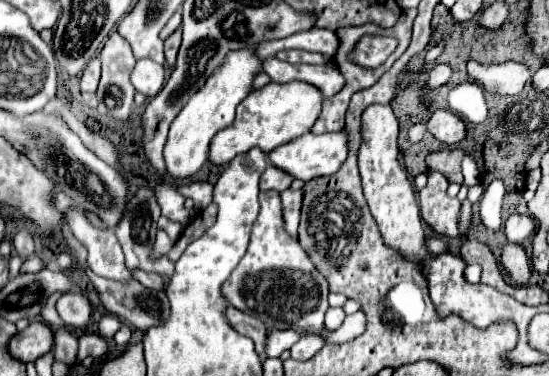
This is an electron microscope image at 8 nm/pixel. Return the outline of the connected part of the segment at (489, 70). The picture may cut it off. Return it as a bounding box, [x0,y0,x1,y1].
[468,61,530,95]

